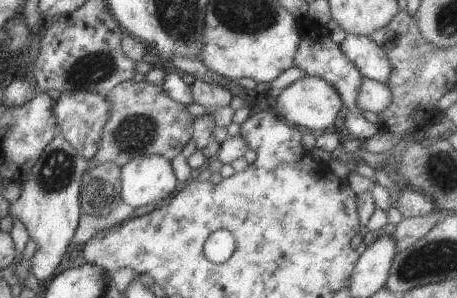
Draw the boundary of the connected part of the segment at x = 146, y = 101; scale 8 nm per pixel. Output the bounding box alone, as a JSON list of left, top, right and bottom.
[90,80,195,168]

